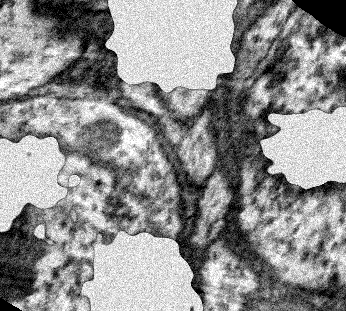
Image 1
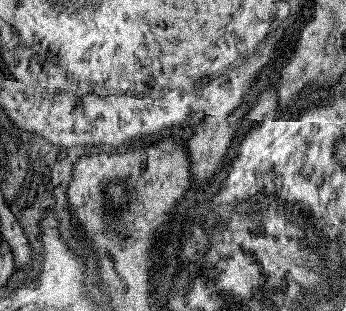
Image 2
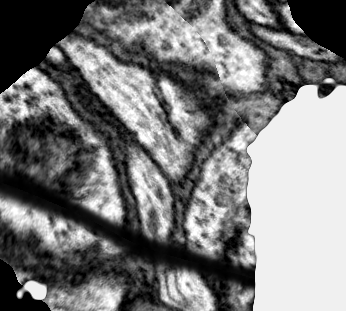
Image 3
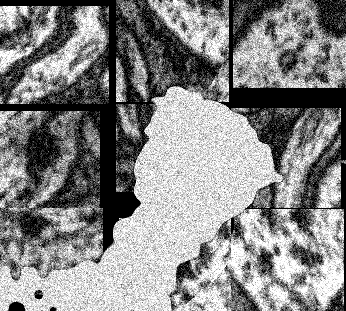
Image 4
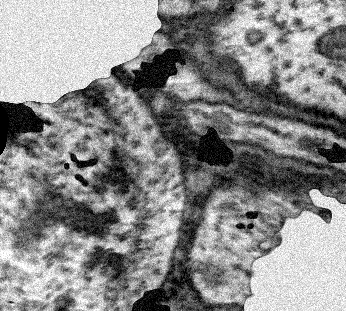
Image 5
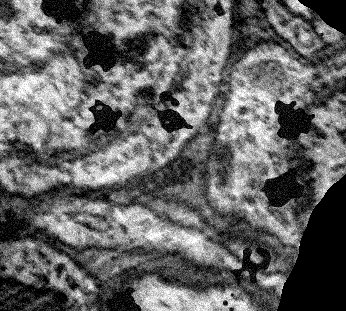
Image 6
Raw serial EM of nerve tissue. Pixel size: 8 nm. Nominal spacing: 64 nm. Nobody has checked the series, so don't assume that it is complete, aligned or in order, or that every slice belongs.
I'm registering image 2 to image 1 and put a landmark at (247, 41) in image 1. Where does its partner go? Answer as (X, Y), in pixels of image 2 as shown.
(152, 273)

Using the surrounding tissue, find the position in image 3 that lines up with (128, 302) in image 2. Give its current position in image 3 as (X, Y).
(108, 49)

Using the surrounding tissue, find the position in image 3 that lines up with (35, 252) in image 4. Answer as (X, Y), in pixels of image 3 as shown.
(217, 203)

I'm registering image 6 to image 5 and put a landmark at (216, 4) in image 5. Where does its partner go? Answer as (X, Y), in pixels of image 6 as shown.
(88, 297)

